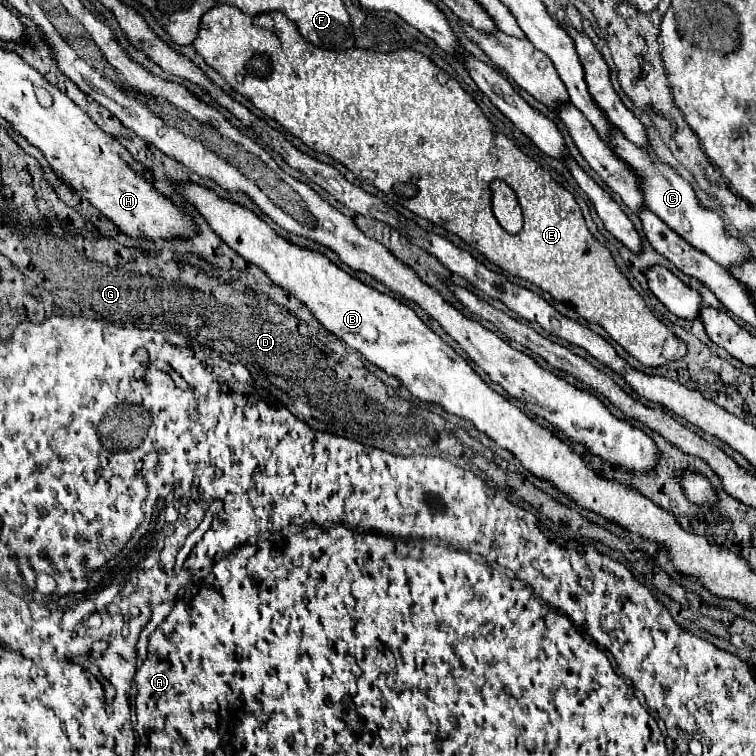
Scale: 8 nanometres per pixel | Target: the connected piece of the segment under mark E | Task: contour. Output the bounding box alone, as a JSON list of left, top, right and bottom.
[194,4,672,366]

